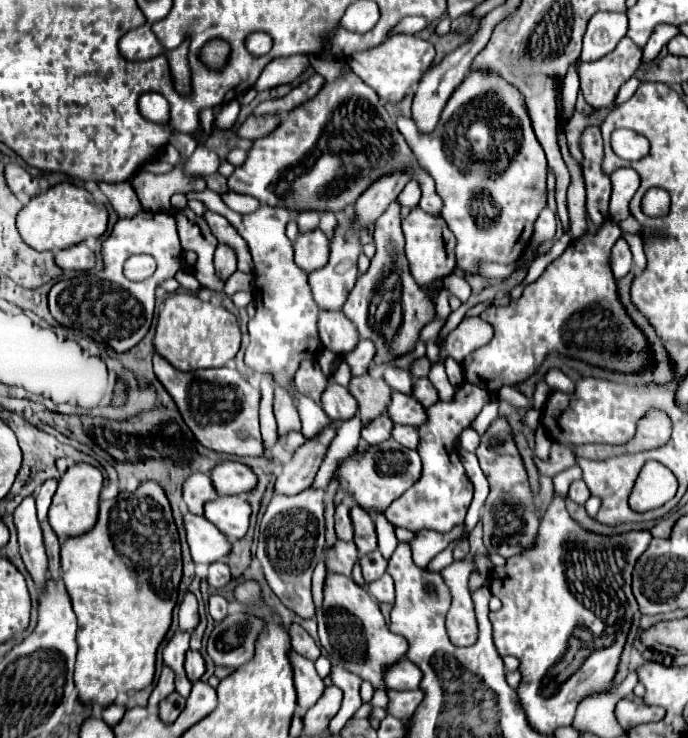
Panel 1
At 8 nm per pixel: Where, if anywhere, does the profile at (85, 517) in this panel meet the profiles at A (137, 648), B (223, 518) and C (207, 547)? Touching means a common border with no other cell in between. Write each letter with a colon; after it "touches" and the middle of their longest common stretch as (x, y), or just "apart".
A: touches (87, 530)
B: apart
C: apart

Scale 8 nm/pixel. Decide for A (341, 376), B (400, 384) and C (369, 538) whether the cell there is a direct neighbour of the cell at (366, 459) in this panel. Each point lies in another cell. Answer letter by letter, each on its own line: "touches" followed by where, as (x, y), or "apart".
A: apart
B: apart
C: touches (364, 509)

